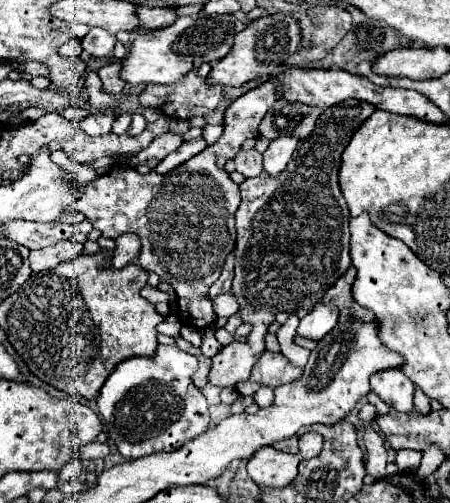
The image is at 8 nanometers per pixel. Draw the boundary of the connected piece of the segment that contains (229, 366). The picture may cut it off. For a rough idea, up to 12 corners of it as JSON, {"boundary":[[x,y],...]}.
{"boundary":[[375,106],[327,108],[287,168],[241,184],[231,292],[247,342],[209,384],[249,378],[279,308],[351,266],[337,174]]}

